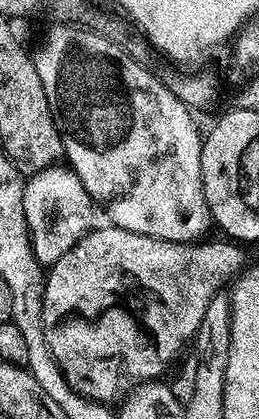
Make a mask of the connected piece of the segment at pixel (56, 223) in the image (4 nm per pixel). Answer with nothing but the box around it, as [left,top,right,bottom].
[22,168,106,268]

